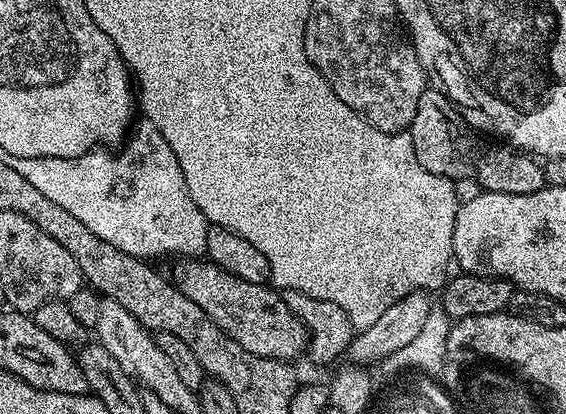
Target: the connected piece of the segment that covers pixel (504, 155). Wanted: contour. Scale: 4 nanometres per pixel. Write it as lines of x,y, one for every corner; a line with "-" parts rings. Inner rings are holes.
428,86
427,91
421,93
409,134
417,153
417,161
421,161
429,173
437,173
452,181
461,178
475,181
480,189
493,193
524,195
537,193
545,186
543,163
536,156
520,153
502,142
484,137
463,120
458,107
438,86

